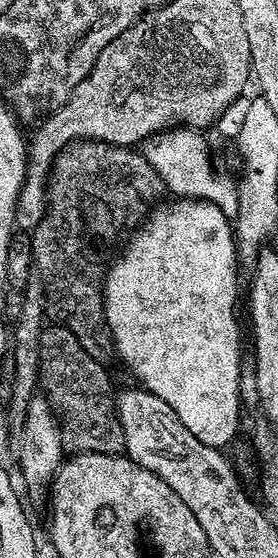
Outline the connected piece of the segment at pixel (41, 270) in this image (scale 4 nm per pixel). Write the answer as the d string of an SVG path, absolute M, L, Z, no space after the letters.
M75 140L64 147L50 165L46 214L28 238L32 262L42 284L45 313L49 317L51 314L54 317L51 319L57 325L68 328L68 332L80 340L88 356L99 360L106 360L109 354L113 355L115 348L114 337L110 335L106 323L106 270L98 255L98 242L116 237L125 226L137 227L140 220L145 219L148 208L161 203L162 194L167 193L156 168L148 164L145 153L133 154L134 152L129 146L111 146L109 142L93 140Z

